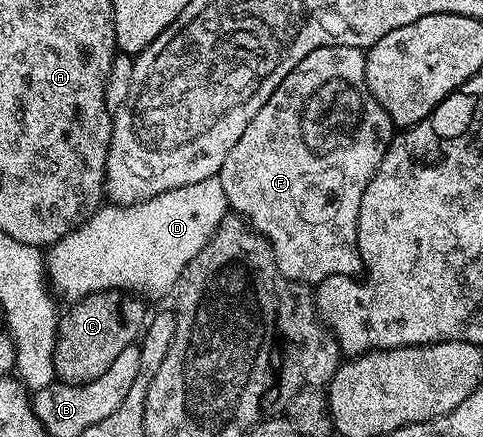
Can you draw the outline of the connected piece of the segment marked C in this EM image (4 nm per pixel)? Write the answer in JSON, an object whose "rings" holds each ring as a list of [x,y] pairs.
{"rings":[[[105,290],[77,299],[71,305],[74,307],[58,319],[54,352],[57,381],[75,386],[96,380],[96,376],[104,376],[112,360],[116,360],[124,348],[139,341],[148,318],[145,304],[139,295],[124,290]]]}

